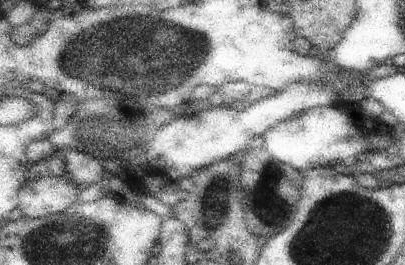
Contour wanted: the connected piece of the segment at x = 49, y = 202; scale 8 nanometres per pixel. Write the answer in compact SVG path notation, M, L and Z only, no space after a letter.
M41 177L25 183L18 194L18 207L30 218L63 212L76 200L80 187L68 177Z

